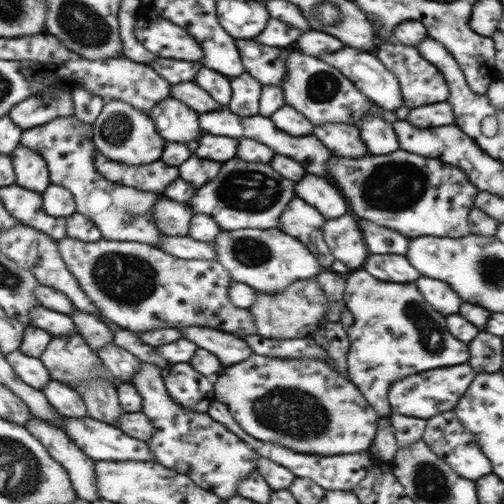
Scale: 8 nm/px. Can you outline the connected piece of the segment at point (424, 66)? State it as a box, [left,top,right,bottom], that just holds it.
[374,44,449,109]

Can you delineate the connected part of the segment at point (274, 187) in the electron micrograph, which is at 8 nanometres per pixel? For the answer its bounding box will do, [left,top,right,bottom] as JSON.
[188,158,295,231]

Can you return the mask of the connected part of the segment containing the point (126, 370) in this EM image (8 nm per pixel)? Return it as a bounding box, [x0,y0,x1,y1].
[95,342,139,383]

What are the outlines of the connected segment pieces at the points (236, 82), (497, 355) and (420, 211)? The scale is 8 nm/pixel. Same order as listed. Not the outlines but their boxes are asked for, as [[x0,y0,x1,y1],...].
[[226,72,263,116],[467,332,503,374],[328,150,480,239]]

